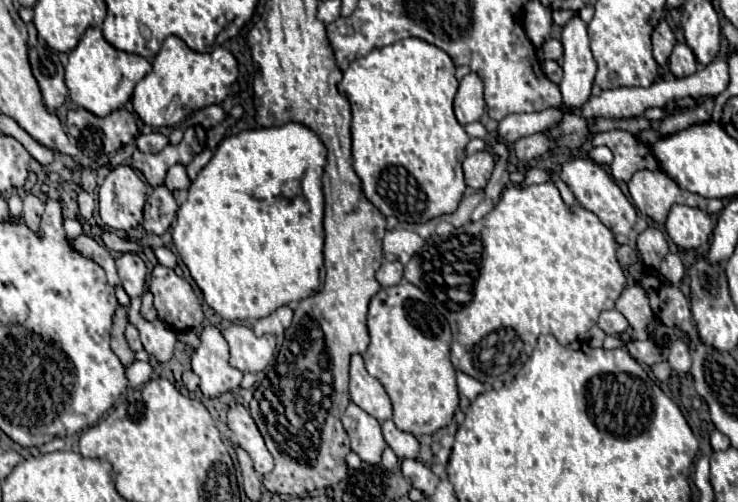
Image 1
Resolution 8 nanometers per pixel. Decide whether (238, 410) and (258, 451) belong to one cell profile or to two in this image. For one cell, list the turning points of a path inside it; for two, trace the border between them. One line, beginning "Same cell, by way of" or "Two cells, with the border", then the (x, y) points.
Same cell, by way of (239, 426)

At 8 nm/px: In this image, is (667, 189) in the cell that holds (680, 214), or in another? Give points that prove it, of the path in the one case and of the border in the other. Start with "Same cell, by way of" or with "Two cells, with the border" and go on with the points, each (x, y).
Two cells, with the border (662, 226), (665, 224), (671, 207), (676, 204), (696, 207), (713, 216)

